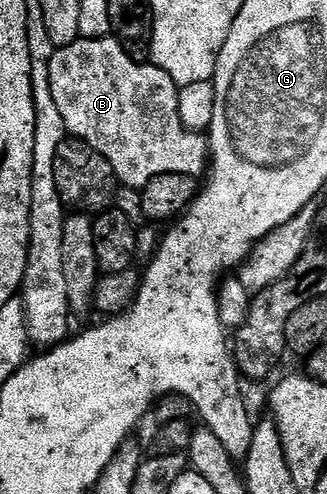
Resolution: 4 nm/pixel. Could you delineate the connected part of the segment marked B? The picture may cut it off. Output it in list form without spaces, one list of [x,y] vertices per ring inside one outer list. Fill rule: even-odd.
[[[105,34],[101,40],[81,38],[65,48],[55,49],[50,62],[50,90],[54,94],[54,106],[66,122],[68,136],[84,140],[114,170],[117,181],[125,188],[143,190],[150,181],[162,174],[186,174],[203,177],[210,167],[208,137],[191,132],[178,114],[180,88],[166,74],[166,70],[151,62],[135,60],[119,40]]]

